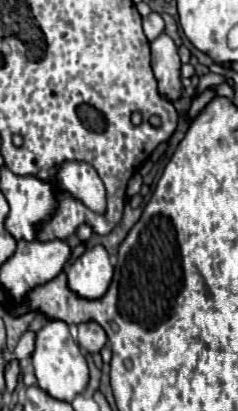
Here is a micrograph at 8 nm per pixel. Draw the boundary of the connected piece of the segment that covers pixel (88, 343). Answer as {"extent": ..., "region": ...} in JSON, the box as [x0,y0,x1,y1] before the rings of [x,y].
{"extent":[78,321,106,353],"region":[[[96,321],[78,325],[78,345],[88,353],[98,353],[106,345],[106,341],[106,331]]]}

